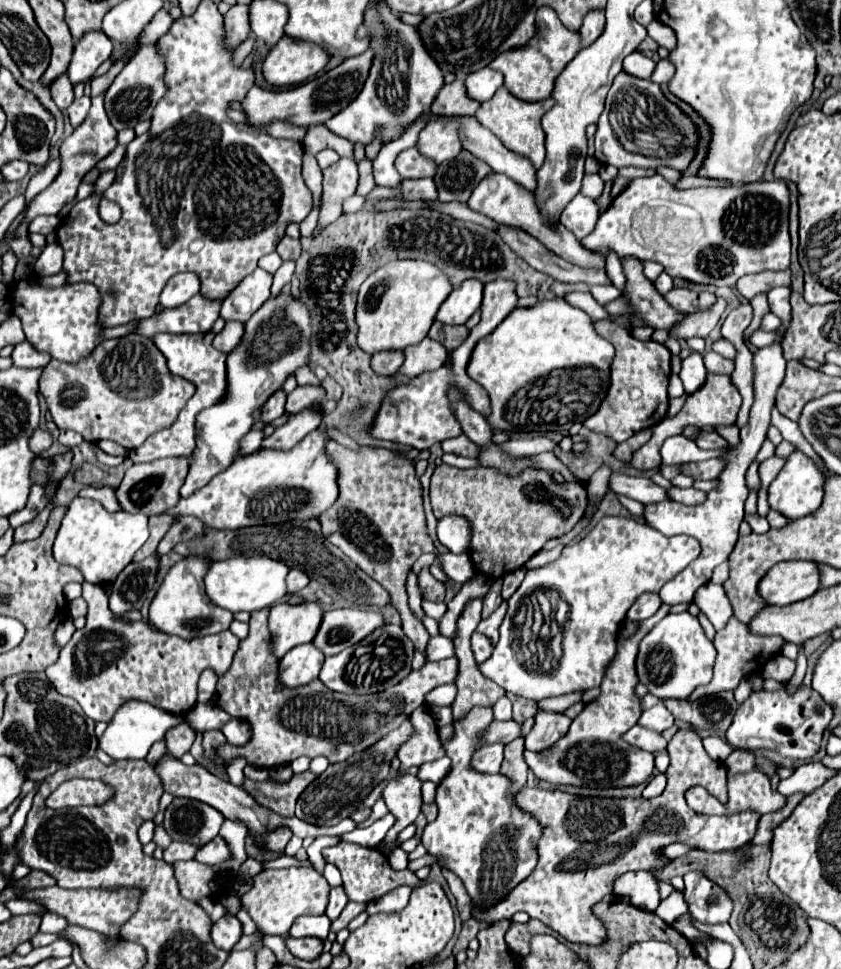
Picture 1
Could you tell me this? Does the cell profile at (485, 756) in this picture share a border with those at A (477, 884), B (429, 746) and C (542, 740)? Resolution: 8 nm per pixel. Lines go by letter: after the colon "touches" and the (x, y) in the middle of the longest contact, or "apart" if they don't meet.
A: touches (478, 770)
B: apart
C: apart

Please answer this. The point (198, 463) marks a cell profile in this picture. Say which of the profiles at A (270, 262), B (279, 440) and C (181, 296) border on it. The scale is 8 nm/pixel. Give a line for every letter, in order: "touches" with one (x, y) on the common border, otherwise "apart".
A: apart
B: apart
C: apart

